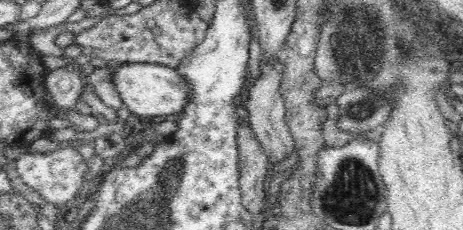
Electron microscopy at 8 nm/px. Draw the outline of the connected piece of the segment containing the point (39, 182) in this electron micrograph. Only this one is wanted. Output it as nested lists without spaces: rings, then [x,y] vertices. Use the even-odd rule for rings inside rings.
[[[70,147],[59,148],[58,150],[46,153],[22,153],[17,159],[18,177],[28,185],[28,188],[36,190],[46,202],[54,204],[59,208],[70,202],[82,188],[84,176],[88,172],[88,164],[82,153]]]

